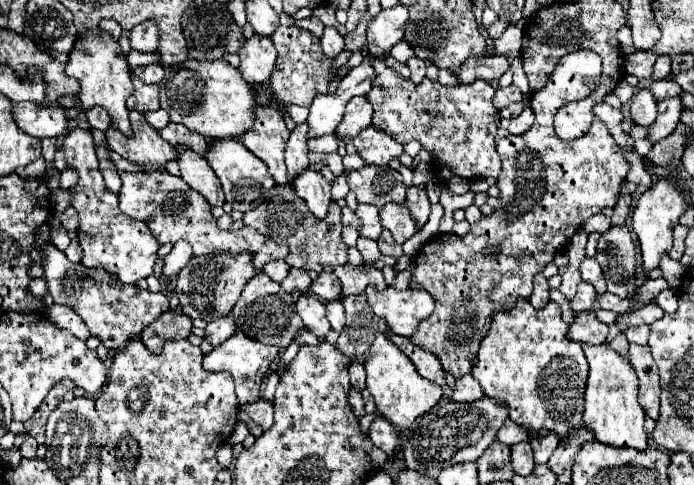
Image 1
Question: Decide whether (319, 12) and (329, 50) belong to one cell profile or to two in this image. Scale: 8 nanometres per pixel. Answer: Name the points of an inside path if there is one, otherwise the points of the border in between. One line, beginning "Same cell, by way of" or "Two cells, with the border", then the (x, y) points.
Two cells, with the border (325, 27), (329, 26), (337, 28), (341, 36), (344, 37)

